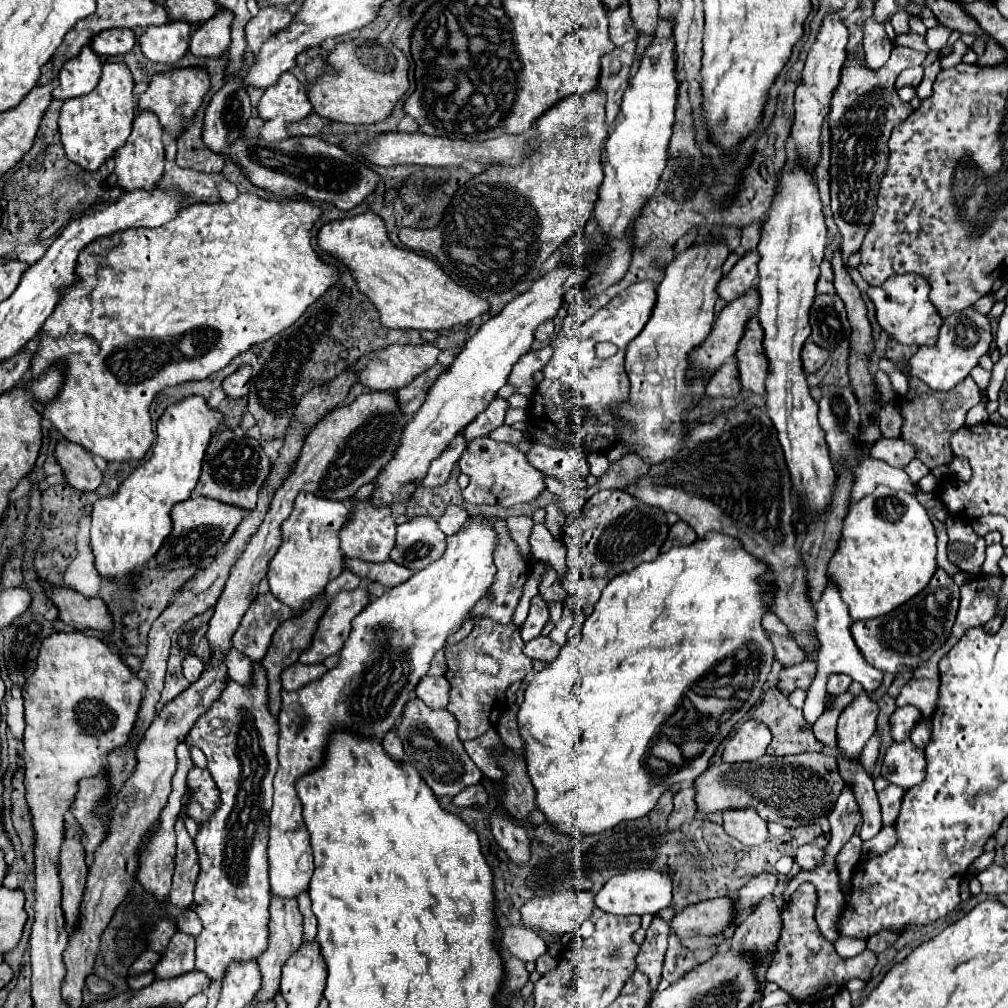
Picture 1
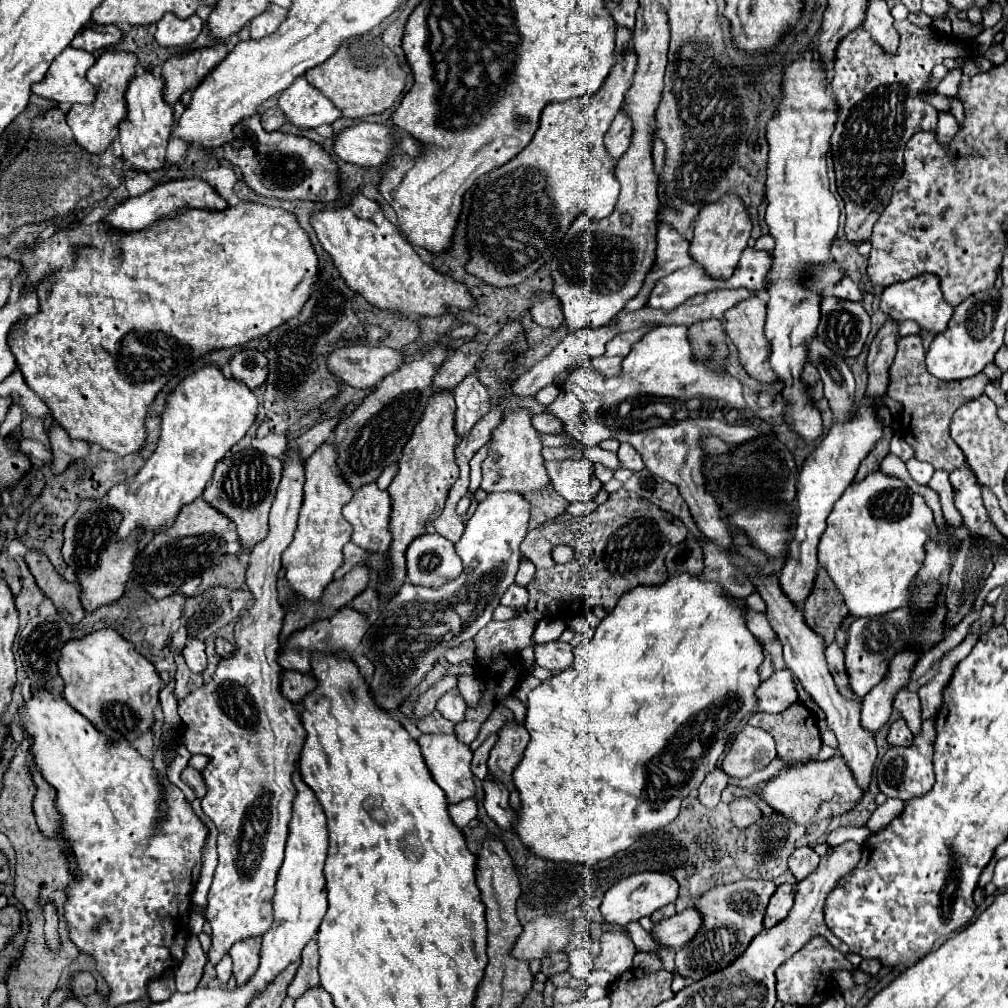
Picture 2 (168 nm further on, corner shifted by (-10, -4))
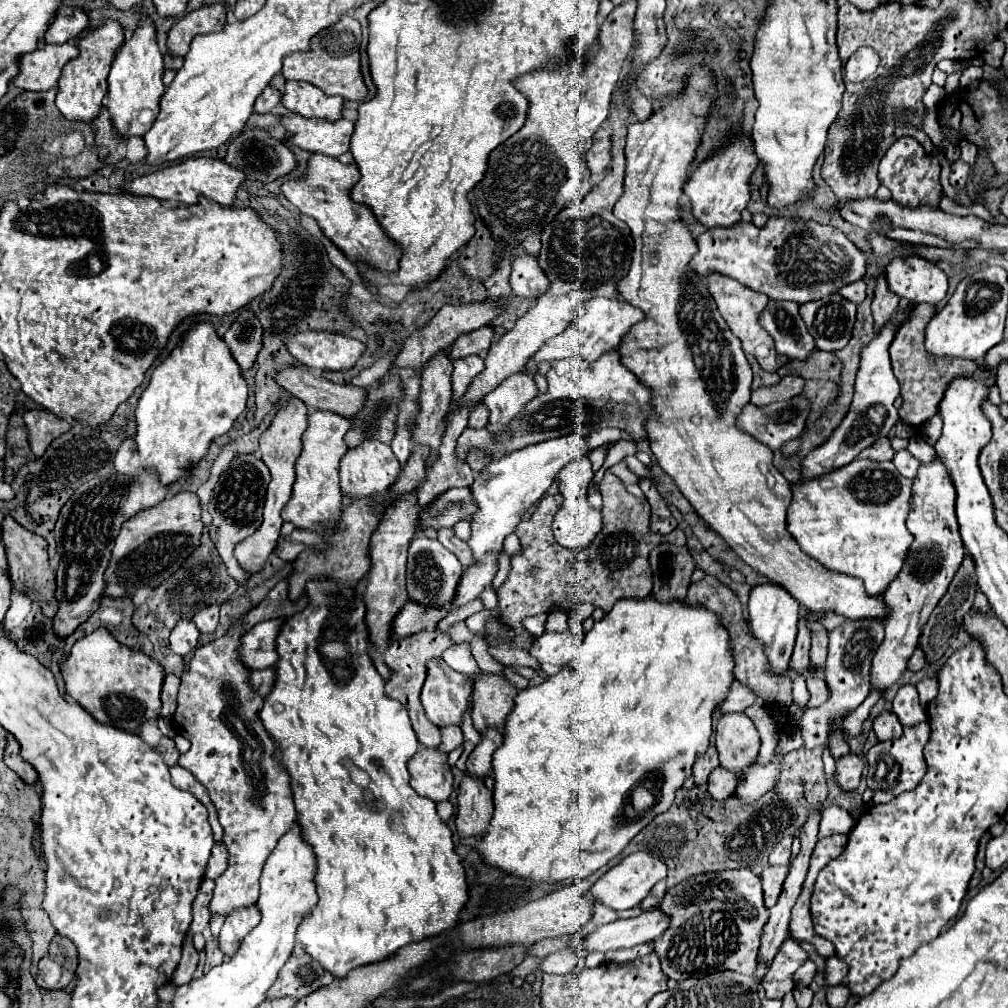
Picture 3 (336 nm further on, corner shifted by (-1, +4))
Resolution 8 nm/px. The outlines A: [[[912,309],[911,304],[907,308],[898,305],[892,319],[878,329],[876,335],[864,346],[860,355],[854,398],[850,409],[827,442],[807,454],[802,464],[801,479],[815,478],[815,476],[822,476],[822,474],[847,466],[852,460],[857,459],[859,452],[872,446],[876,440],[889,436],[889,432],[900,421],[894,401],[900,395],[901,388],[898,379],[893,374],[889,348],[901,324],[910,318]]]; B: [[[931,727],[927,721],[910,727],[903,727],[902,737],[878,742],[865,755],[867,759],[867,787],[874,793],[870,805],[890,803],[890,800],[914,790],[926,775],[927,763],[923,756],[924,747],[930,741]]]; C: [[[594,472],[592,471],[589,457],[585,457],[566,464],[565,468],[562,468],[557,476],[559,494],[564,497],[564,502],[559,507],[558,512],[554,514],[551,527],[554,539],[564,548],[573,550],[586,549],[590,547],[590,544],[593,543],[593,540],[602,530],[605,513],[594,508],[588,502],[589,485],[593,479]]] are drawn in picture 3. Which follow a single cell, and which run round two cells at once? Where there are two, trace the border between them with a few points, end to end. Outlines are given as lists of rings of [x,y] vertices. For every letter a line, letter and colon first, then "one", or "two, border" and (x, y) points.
A: one
B: one
C: one

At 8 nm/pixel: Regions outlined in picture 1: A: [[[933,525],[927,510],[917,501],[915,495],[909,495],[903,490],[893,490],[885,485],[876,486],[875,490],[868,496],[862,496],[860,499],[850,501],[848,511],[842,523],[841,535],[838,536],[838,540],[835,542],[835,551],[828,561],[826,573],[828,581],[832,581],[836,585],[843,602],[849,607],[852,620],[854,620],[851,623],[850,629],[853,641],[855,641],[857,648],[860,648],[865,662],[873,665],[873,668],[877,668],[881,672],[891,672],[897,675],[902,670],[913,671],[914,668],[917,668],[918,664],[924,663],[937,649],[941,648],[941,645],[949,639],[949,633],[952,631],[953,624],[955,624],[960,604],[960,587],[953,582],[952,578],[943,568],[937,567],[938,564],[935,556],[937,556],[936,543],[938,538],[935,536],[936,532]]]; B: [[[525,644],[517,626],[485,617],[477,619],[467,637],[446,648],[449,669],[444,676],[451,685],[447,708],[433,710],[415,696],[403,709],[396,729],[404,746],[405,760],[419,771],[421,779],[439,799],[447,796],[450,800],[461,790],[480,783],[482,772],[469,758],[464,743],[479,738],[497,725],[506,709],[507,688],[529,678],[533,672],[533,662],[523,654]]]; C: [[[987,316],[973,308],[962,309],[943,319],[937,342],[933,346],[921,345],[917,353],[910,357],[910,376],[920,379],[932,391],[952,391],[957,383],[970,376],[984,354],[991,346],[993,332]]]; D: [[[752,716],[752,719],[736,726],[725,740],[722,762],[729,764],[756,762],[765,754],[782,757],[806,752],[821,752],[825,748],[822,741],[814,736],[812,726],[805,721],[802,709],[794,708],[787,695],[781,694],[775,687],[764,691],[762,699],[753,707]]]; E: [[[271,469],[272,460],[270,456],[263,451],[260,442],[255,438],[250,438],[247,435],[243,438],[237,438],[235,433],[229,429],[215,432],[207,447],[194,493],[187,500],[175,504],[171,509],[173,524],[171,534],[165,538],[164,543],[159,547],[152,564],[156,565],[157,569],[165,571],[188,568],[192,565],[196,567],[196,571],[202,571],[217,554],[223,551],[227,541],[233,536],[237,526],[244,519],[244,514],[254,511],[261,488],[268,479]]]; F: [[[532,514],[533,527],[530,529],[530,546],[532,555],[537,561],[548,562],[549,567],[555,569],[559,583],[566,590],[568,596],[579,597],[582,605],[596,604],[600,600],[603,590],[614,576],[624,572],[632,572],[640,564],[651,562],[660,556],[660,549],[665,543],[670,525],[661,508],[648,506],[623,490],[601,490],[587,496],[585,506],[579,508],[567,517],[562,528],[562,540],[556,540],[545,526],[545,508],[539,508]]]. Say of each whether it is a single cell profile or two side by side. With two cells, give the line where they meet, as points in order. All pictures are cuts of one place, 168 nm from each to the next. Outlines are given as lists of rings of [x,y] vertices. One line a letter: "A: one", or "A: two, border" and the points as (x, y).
A: two, border (938, 567), (924, 587), (899, 606), (875, 618), (857, 619), (854, 621)
B: two, border (445, 709), (456, 721), (457, 735), (464, 742)
C: one
D: two, border (752, 719), (760, 721), (771, 734), (765, 750), (766, 753)
E: two, border (193, 494), (204, 495), (234, 505), (239, 507), (243, 514)
F: two, border (562, 540), (565, 546), (565, 571), (560, 579)

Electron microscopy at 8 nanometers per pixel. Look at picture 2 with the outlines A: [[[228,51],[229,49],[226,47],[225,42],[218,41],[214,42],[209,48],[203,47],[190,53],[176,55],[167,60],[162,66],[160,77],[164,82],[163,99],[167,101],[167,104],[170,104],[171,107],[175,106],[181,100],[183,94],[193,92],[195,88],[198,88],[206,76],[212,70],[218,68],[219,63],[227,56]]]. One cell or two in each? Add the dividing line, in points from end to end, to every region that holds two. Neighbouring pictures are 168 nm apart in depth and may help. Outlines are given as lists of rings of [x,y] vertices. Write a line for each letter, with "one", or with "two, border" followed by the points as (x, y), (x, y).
A: one

